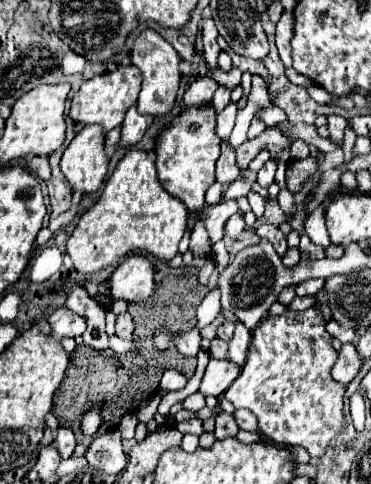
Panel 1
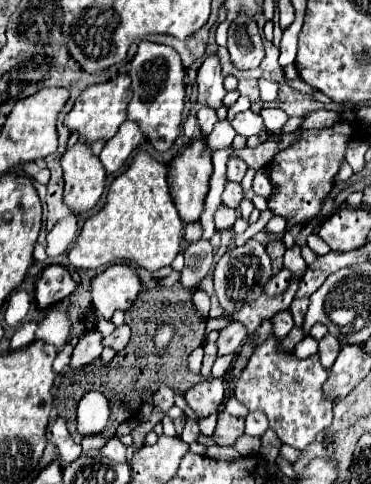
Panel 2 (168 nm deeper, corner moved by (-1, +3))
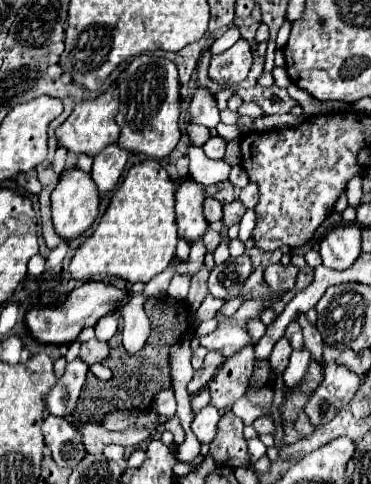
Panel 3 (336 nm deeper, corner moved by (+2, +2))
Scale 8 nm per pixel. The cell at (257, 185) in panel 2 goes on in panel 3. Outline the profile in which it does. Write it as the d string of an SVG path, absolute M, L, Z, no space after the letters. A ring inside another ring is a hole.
M248 184L246 188L242 188L240 198L238 198L246 208L254 208L258 204L258 188L256 184Z

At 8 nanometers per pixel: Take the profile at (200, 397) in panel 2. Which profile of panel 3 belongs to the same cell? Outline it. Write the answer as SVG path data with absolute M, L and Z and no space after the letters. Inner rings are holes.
M206 406L200 414L194 416L194 422L192 422L192 432L196 434L198 442L200 444L210 444L216 436L216 424L220 420L220 414L216 408L210 408Z

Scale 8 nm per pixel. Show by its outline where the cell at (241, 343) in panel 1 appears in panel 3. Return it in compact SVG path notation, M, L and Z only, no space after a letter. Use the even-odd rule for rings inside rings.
M204 388L200 394L196 394L196 396L190 400L192 414L198 414L206 404L210 404L210 400L208 400L208 388Z

